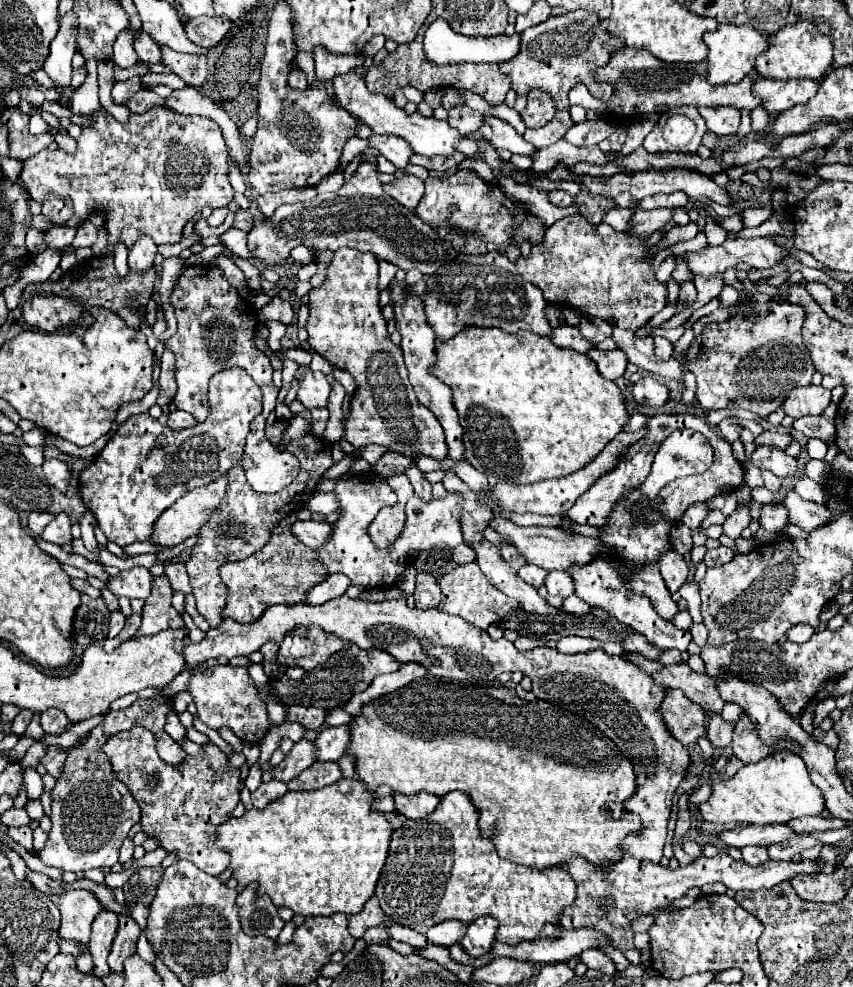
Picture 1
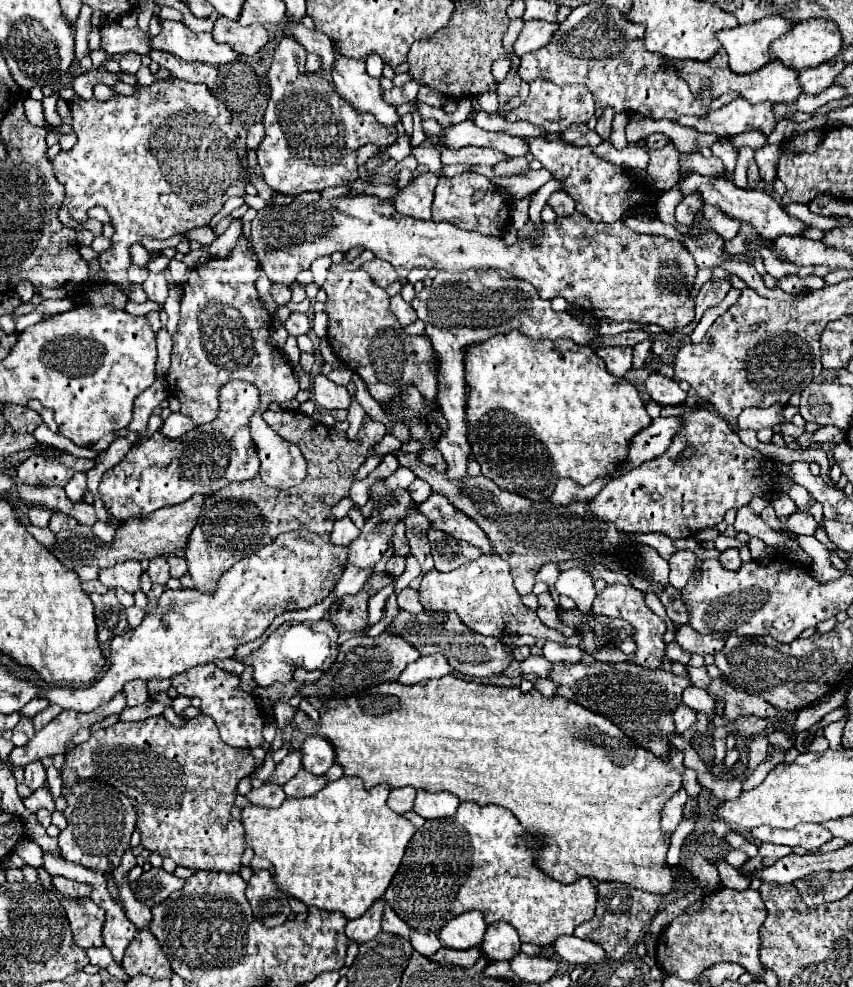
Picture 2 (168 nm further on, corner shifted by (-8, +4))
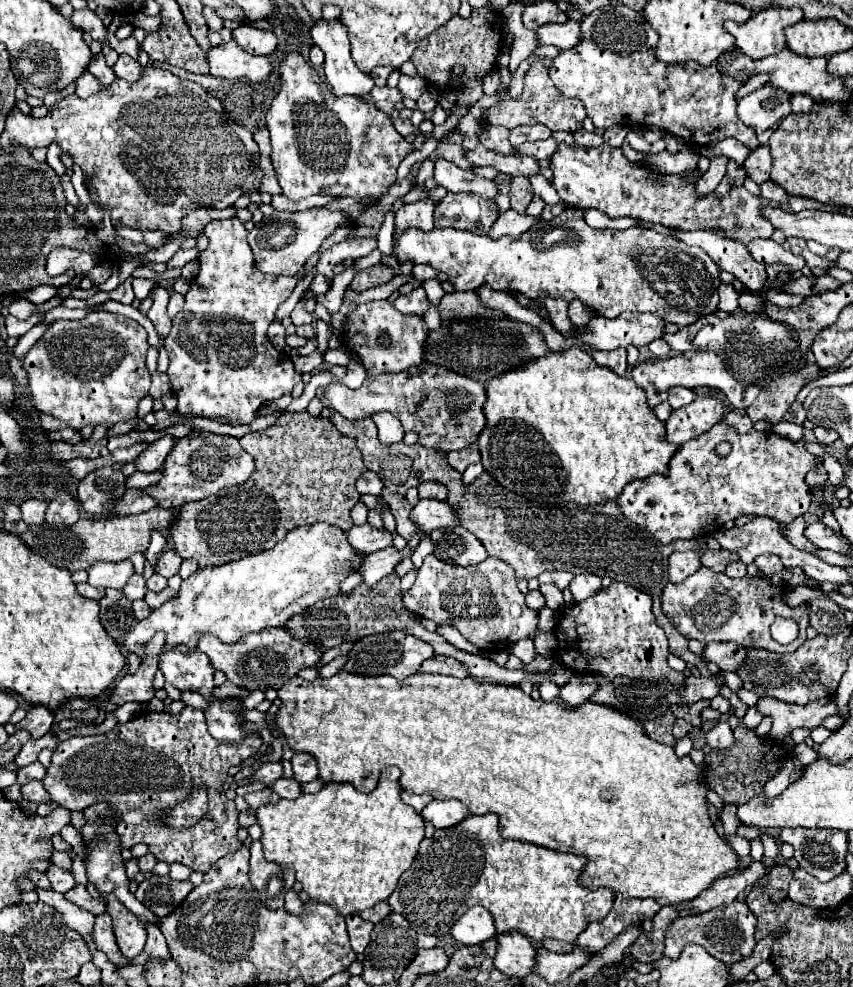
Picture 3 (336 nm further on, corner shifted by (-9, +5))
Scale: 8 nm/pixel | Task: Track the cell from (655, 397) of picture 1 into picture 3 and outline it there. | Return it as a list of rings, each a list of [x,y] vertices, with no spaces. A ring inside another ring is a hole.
[[[675,386],[675,388],[671,388],[671,390],[669,390],[669,398],[667,398],[667,402],[671,404],[673,410],[683,408],[683,406],[691,404],[693,400],[695,400],[695,392],[689,390],[689,388],[683,388],[683,386]]]

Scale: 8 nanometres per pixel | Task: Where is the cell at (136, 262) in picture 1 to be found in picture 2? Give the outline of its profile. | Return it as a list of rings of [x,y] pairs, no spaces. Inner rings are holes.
[[[150,273],[148,281],[142,285],[142,289],[146,291],[146,295],[148,295],[150,301],[154,301],[158,305],[164,305],[166,297],[168,297],[170,285],[168,285],[168,279],[166,279],[164,273],[158,273],[158,275],[156,273]]]

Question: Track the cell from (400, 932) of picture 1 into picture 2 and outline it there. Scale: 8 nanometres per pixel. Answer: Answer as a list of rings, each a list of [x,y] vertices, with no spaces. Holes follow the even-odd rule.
[[[386,905],[386,909],[384,909],[382,931],[394,933],[394,935],[402,935],[402,937],[408,937],[410,935],[410,929],[406,927],[406,923],[402,923],[402,921],[396,919],[396,913],[394,913],[394,909],[390,909],[390,905]]]

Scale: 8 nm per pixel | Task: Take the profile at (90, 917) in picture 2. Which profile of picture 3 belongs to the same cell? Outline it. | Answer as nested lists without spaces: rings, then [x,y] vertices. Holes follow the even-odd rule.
[[[107,912],[95,916],[95,928],[91,932],[91,938],[93,938],[97,950],[107,954],[109,962],[113,962],[117,966],[129,964],[127,960],[123,960],[123,954],[119,952],[119,948],[115,944],[115,936],[113,936],[113,928],[111,928],[111,916],[107,916]]]

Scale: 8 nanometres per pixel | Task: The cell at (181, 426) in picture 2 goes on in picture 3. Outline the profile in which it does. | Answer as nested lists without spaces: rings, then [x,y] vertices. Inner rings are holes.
[[[163,434],[159,440],[151,442],[149,448],[137,456],[137,460],[135,460],[137,470],[141,470],[141,472],[155,472],[163,464],[165,456],[171,452],[175,442],[177,442],[177,438],[171,436],[171,434]]]

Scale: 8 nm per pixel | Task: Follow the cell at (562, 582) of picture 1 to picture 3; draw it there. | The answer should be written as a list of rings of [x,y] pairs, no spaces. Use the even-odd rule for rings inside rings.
[[[583,572],[583,574],[577,574],[571,584],[569,584],[569,590],[575,598],[575,602],[581,602],[581,600],[587,600],[589,596],[593,596],[595,592],[601,590],[601,578],[595,576],[595,574],[589,574],[589,572]]]

